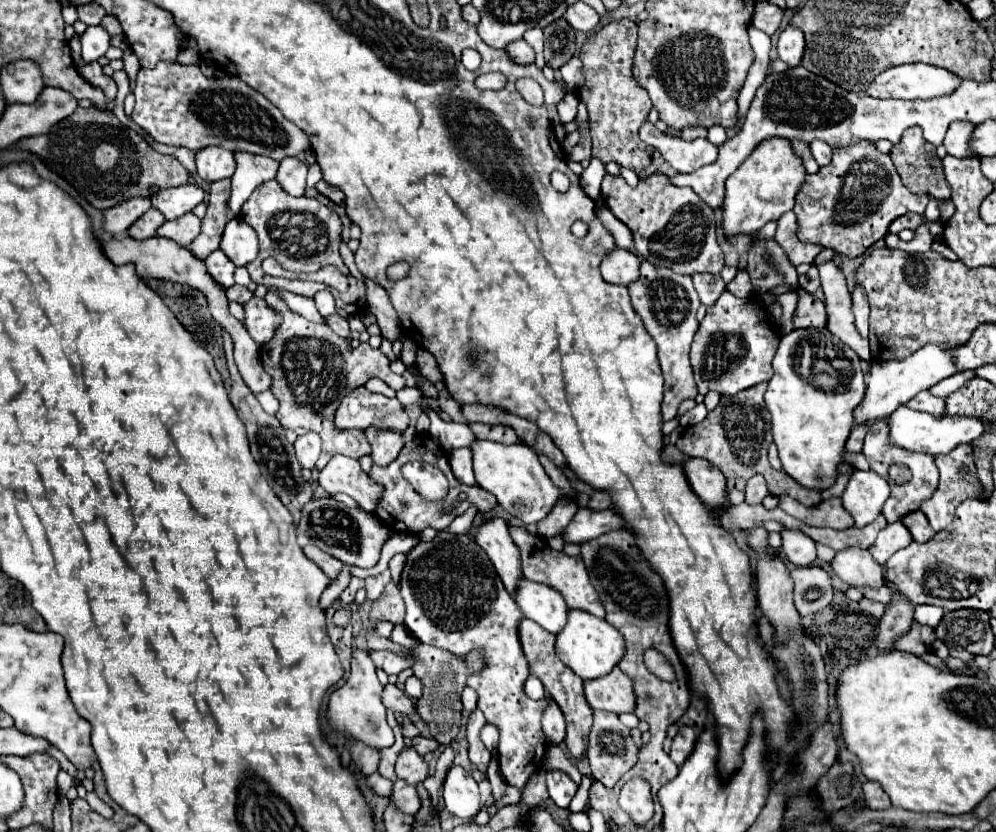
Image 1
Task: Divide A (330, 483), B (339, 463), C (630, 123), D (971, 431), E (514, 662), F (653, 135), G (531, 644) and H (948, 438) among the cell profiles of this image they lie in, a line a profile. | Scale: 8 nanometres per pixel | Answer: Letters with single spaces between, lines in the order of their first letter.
A B
C
D H
E
F
G

